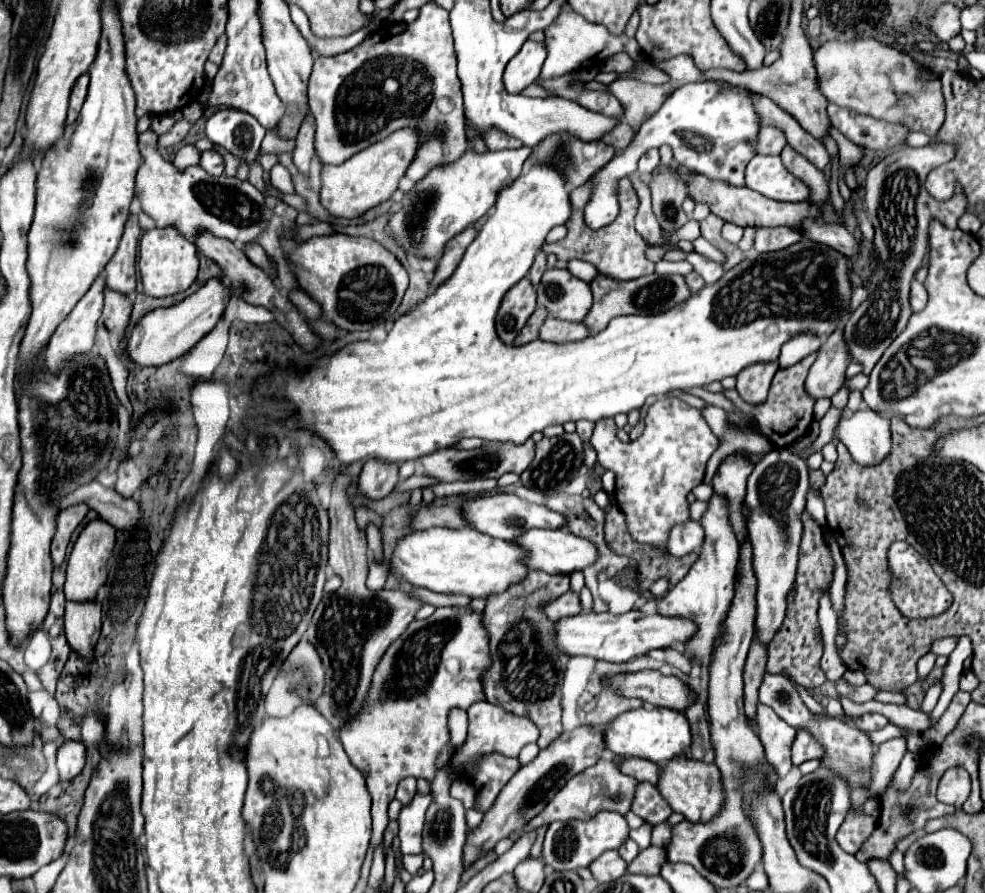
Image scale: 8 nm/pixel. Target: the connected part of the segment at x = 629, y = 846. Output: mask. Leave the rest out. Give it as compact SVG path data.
M626 840L626 844L624 844L618 852L620 852L620 856L630 864L630 862L636 858L636 854L638 854L640 850L638 850L638 844L636 844L634 840Z

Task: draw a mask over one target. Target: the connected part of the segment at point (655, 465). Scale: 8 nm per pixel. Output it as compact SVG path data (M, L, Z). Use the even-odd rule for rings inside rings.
M676 396L660 398L646 414L646 430L630 444L624 444L616 436L614 418L598 420L592 434L592 446L598 452L598 464L616 474L614 498L626 516L630 536L654 546L656 550L668 550L668 534L674 526L690 520L688 492L704 478L706 462L718 448L718 438L706 426L702 414L678 400Z

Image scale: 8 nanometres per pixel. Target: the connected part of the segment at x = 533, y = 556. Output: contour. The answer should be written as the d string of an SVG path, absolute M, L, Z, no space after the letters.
M556 528L556 530L530 530L522 532L518 540L514 540L520 548L528 552L526 556L526 566L532 570L544 570L548 574L572 574L576 570L584 570L586 566L594 564L598 558L598 550L592 542L572 536L568 530Z

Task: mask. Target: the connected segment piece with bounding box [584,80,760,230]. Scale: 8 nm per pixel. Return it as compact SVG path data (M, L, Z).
M694 82L694 84L684 84L682 88L674 90L672 96L662 104L662 108L640 126L640 132L632 140L632 144L622 152L616 154L610 164L606 164L596 176L592 178L594 182L594 194L590 202L584 208L584 220L590 228L598 230L606 224L610 224L618 216L618 196L616 196L616 186L618 180L632 174L638 166L640 156L648 148L660 148L662 144L668 144L674 152L674 160L680 166L686 166L690 170L696 170L700 174L706 174L712 180L726 180L734 186L744 186L744 168L752 156L756 156L754 144L758 142L758 132L760 132L760 120L752 104L752 92L744 86L730 86L730 88L720 88L718 82Z

